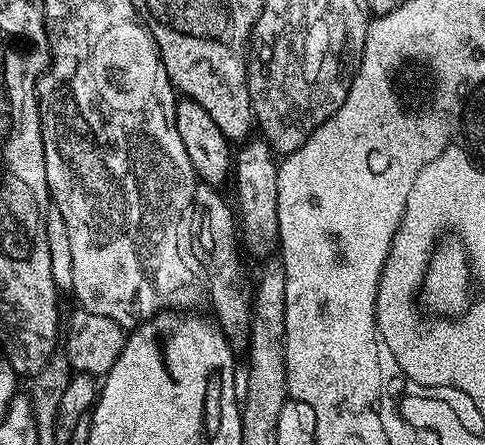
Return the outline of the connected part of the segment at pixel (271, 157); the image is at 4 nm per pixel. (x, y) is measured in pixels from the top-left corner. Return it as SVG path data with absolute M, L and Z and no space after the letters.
M260 136L250 137L236 147L233 159L233 173L231 180L237 188L239 206L239 230L243 237L244 247L260 260L269 260L274 257L278 249L279 228L279 172L278 159L273 149Z

